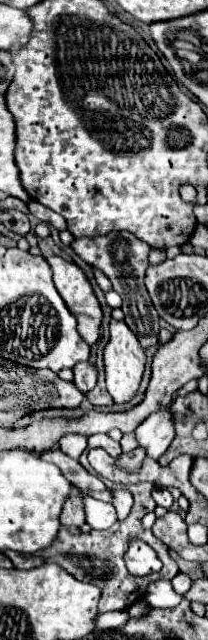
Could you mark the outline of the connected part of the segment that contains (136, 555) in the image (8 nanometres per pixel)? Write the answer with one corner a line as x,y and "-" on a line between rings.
133,539
124,555
128,571
134,576
146,576
160,571
162,563
156,552
141,540

